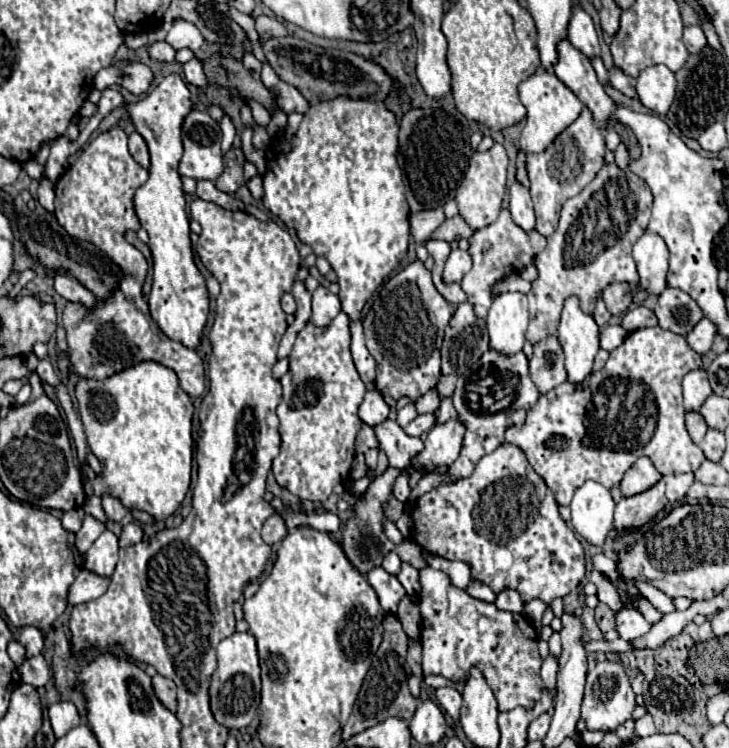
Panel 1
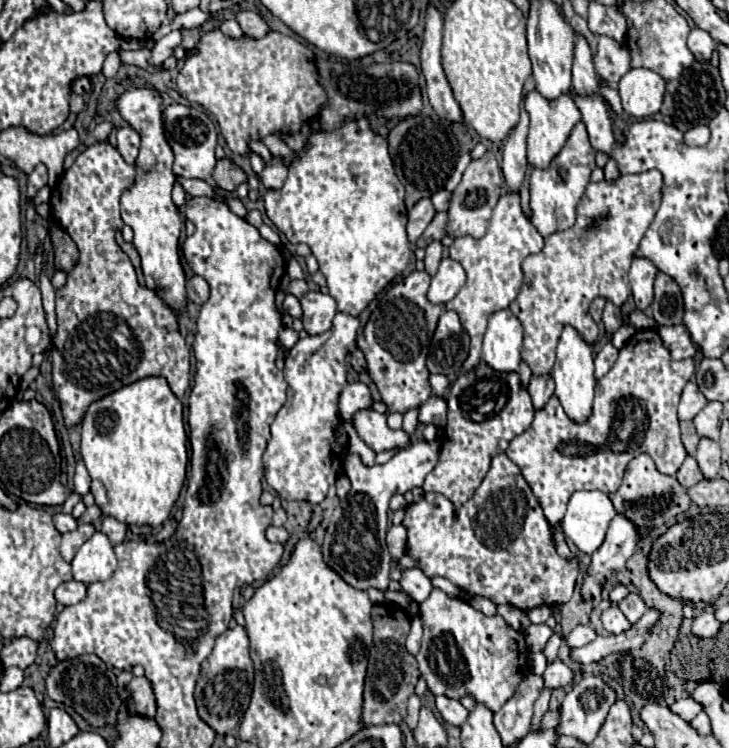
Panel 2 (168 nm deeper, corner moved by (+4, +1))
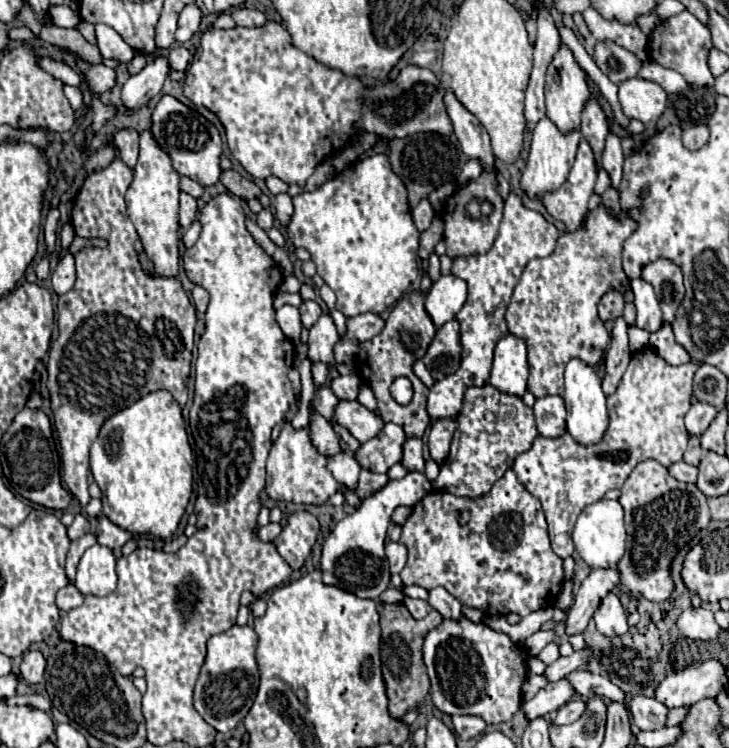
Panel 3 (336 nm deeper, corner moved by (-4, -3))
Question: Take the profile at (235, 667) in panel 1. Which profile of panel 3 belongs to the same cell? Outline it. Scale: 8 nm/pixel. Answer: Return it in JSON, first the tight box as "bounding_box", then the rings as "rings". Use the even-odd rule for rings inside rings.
{"bounding_box":[194,624,258,732],"rings":[[[238,624],[208,640],[208,654],[194,688],[194,708],[218,732],[228,732],[236,728],[236,724],[244,720],[256,698],[258,690],[256,642],[258,636],[254,628]]]}

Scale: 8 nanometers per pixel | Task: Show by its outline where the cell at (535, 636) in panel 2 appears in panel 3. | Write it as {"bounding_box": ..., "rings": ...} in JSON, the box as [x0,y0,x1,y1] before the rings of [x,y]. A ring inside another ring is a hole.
{"bounding_box":[538,642,560,664],"rings":[[[550,642],[550,644],[538,654],[538,660],[542,660],[544,664],[552,664],[558,656],[560,656],[560,654],[558,654],[558,646],[556,646],[554,642]]]}

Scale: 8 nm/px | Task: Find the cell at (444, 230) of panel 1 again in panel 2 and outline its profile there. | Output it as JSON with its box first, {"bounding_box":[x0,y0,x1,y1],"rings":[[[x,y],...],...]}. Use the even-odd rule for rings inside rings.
{"bounding_box":[416,212,448,248],"rings":[[[438,212],[438,214],[434,216],[434,220],[428,224],[428,228],[424,230],[424,234],[418,238],[416,246],[426,248],[432,240],[442,240],[444,236],[448,236],[448,234],[446,234],[446,220],[448,220],[448,214],[446,214],[446,212]]]}

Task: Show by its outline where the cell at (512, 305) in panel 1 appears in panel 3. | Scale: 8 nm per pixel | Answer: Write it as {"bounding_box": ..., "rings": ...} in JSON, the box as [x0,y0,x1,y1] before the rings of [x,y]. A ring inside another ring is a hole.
{"bounding_box":[488,334,528,398],"rings":[[[508,334],[504,336],[494,350],[494,366],[490,372],[488,384],[500,392],[522,398],[526,392],[528,380],[528,362],[526,362],[526,344]]]}

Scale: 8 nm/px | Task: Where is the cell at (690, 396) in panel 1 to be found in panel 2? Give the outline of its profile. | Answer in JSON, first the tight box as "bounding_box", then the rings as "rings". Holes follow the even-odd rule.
{"bounding_box":[678,380,708,420],"rings":[[[690,380],[682,390],[682,398],[678,404],[678,418],[692,420],[706,404],[708,404],[708,400],[702,396],[702,392],[698,392],[698,384],[694,384]]]}

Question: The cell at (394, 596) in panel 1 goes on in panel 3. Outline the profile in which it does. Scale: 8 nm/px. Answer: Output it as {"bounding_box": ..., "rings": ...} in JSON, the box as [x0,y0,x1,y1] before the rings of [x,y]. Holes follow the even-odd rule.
{"bounding_box":[404,598,432,620],"rings":[[[406,598],[404,604],[408,606],[408,610],[412,612],[412,616],[414,616],[416,620],[424,618],[424,616],[432,610],[432,606],[430,606],[428,602],[424,602],[424,600],[412,600],[412,598]]]}

